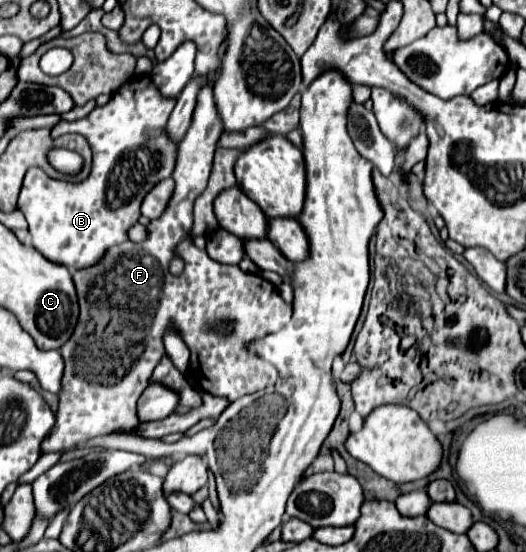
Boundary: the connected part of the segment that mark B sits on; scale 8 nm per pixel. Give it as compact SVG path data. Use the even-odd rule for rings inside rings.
M133 77L115 91L115 95L111 97L107 105L93 109L87 117L79 121L71 121L71 123L61 121L59 125L51 129L53 139L65 133L83 135L89 141L91 151L93 151L93 169L91 169L91 175L83 183L67 183L67 181L51 179L39 167L33 167L27 171L23 179L21 195L19 195L19 209L29 223L31 243L35 249L39 249L49 261L61 263L69 269L83 269L83 267L95 265L105 255L107 247L127 241L127 229L137 223L137 217L141 215L139 207L147 191L157 181L167 179L173 173L177 147L165 135L165 123L173 105L175 105L175 99L163 99L149 77L143 77L143 79ZM139 149L149 153L149 157L143 163L141 161L135 163L135 155L139 157Z

